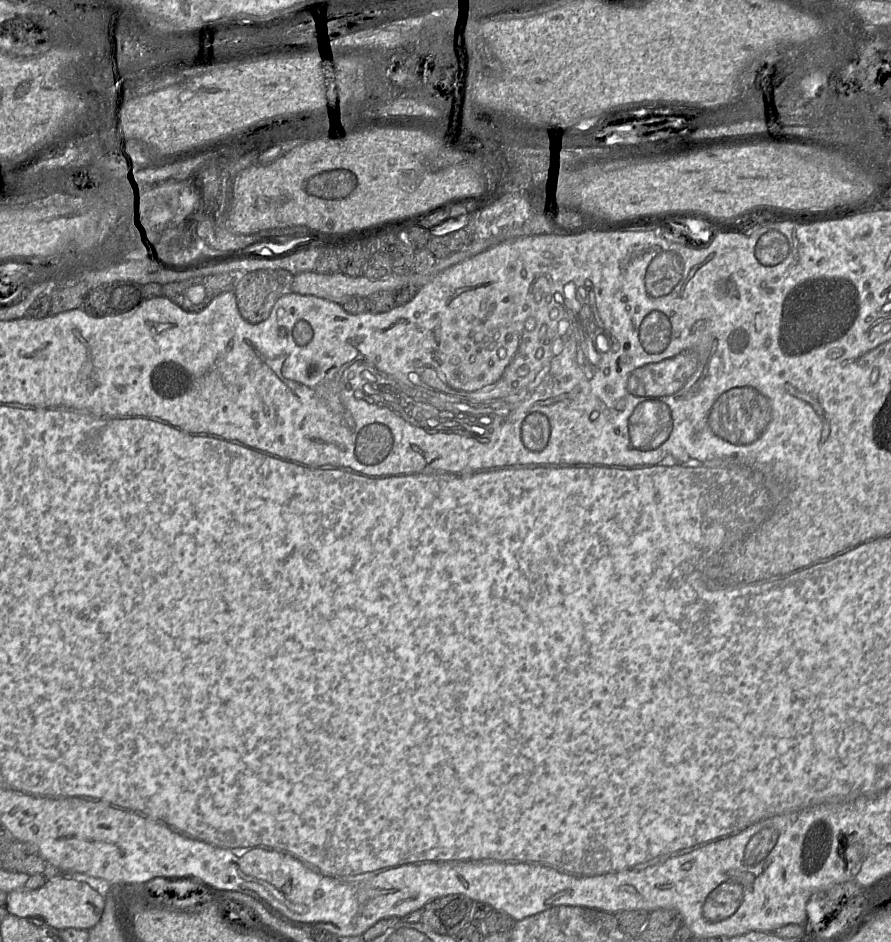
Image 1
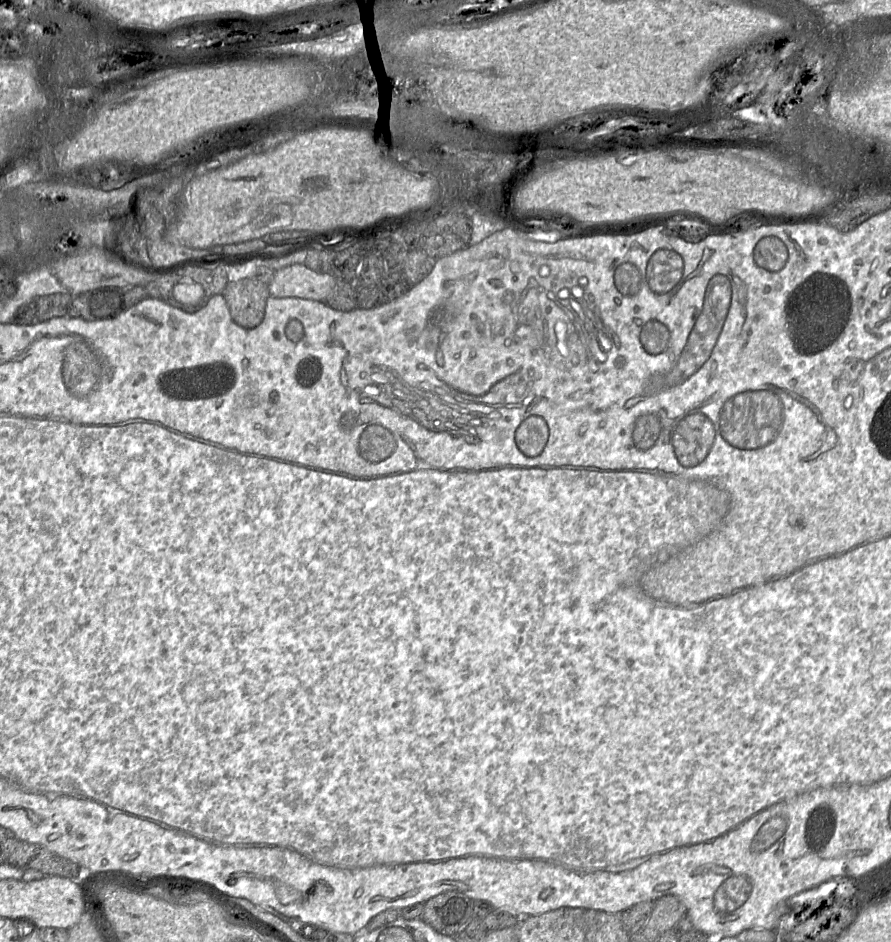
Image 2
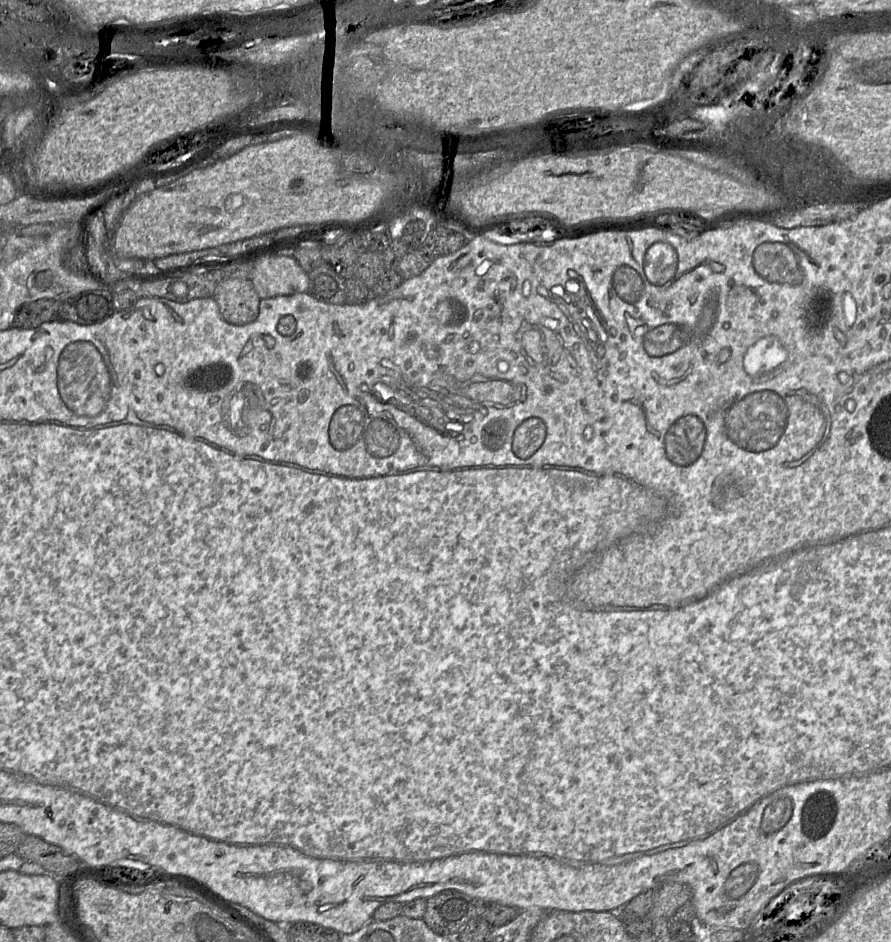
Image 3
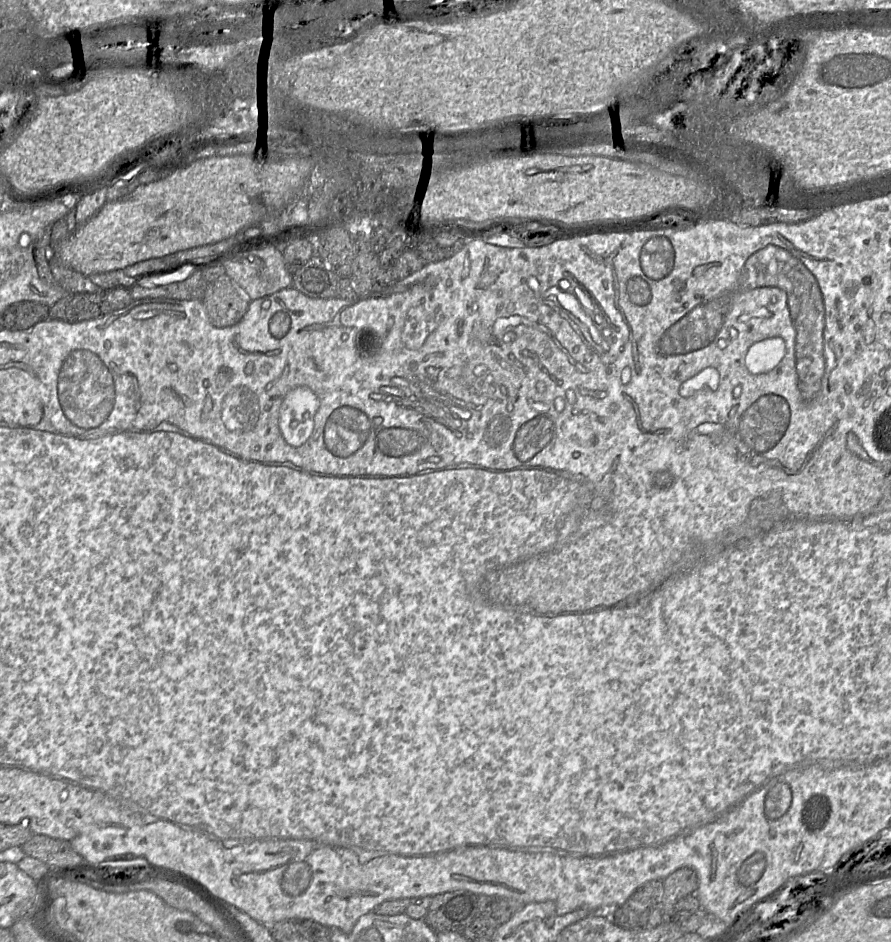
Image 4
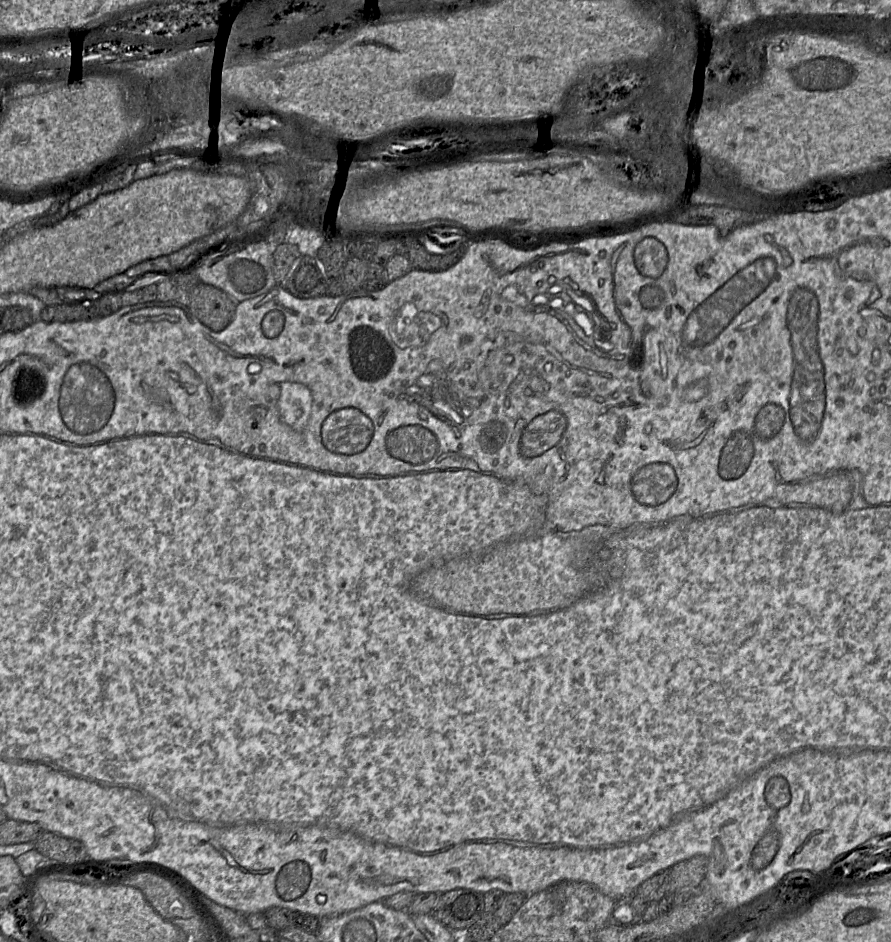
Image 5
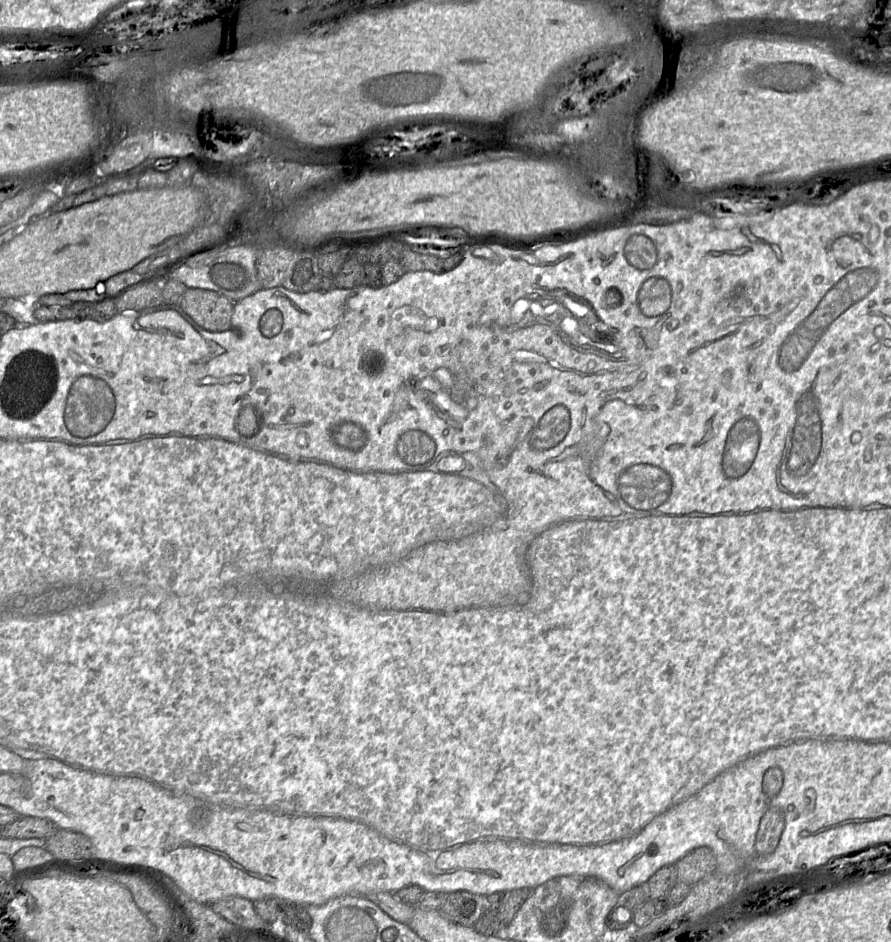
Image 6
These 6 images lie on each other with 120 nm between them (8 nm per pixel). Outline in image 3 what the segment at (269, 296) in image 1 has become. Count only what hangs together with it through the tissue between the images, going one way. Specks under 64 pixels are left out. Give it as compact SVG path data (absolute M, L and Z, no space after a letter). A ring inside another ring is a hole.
M225 279L213 298L223 319L235 325L254 322L259 314L260 297L250 279Z

